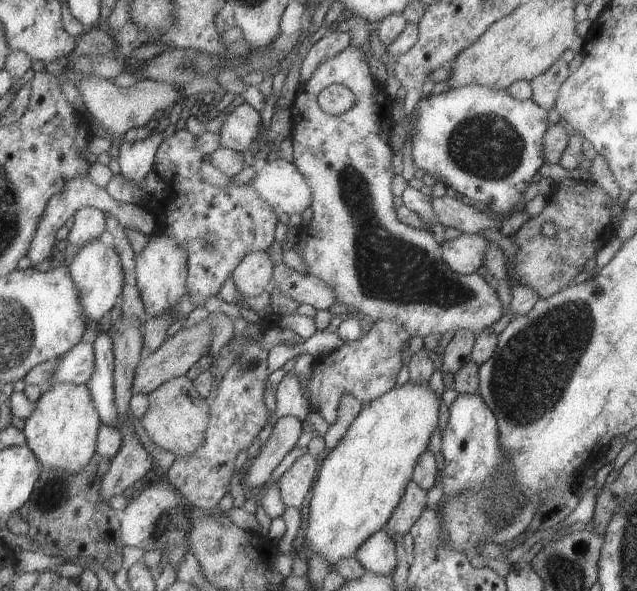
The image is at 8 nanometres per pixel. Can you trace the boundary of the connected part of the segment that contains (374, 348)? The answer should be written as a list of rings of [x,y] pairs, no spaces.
[[[378,319],[371,323],[369,330],[363,333],[361,337],[358,337],[356,341],[344,341],[336,351],[328,353],[328,355],[322,355],[318,359],[314,359],[311,365],[311,374],[305,385],[300,385],[304,399],[308,401],[310,407],[314,407],[317,413],[326,419],[326,423],[334,423],[336,421],[336,405],[340,403],[340,397],[347,393],[352,395],[354,399],[358,399],[360,403],[362,401],[372,401],[376,397],[380,397],[383,393],[386,393],[389,389],[392,389],[396,384],[396,377],[398,371],[402,367],[402,351],[406,349],[409,351],[408,345],[410,345],[411,337],[396,323],[396,321],[390,321],[390,319]]]

